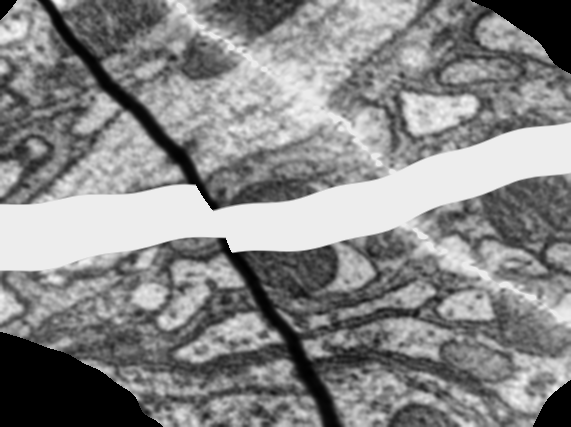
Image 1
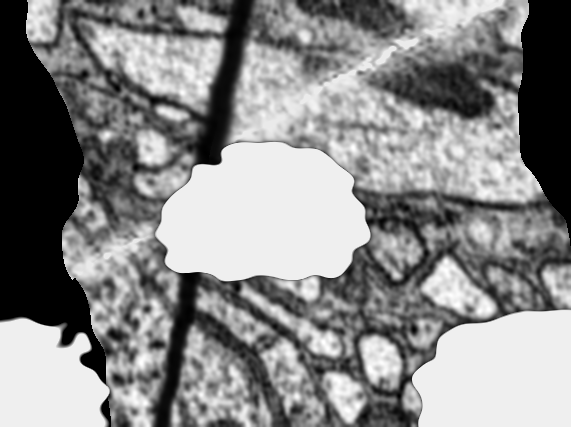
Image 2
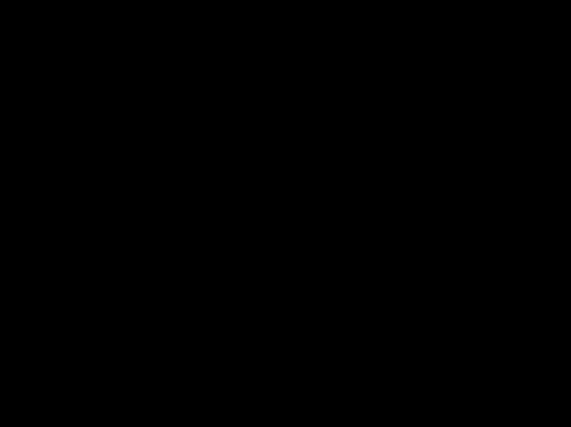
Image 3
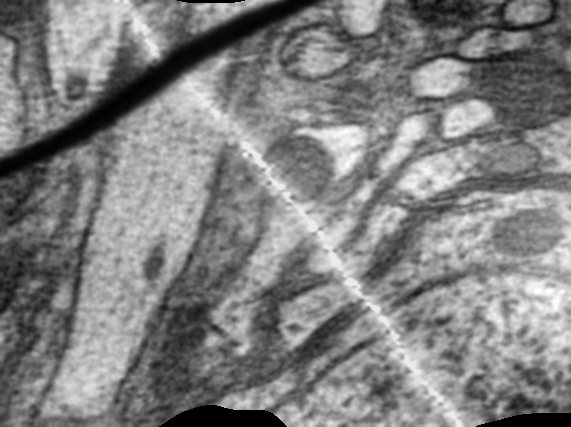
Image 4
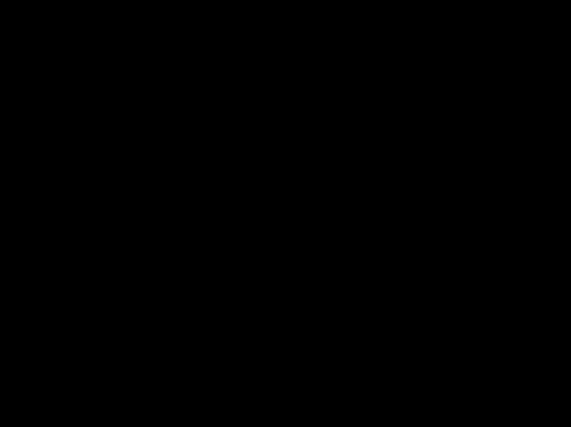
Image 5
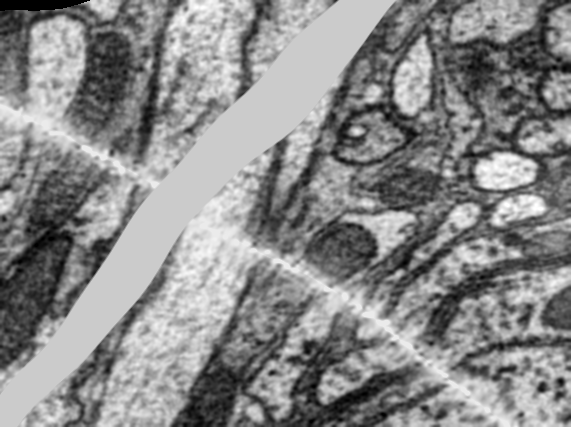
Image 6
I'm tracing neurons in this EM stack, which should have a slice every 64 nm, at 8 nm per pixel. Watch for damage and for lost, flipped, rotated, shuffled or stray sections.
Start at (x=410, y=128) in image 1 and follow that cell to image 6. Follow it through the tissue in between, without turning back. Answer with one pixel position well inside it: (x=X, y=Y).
(x=412, y=87)

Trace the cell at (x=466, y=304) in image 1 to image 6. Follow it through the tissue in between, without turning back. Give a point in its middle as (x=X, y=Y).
(x=518, y=207)

